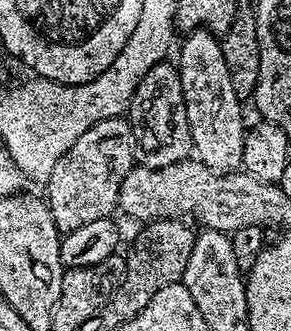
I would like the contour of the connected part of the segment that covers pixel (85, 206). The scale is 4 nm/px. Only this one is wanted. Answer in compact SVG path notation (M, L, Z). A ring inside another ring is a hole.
M126 117L101 120L93 124L85 136L77 136L77 144L57 160L53 176L49 176L45 184L45 201L53 212L60 235L82 228L93 220L112 217L119 204L121 180L125 180L136 162L135 137Z

